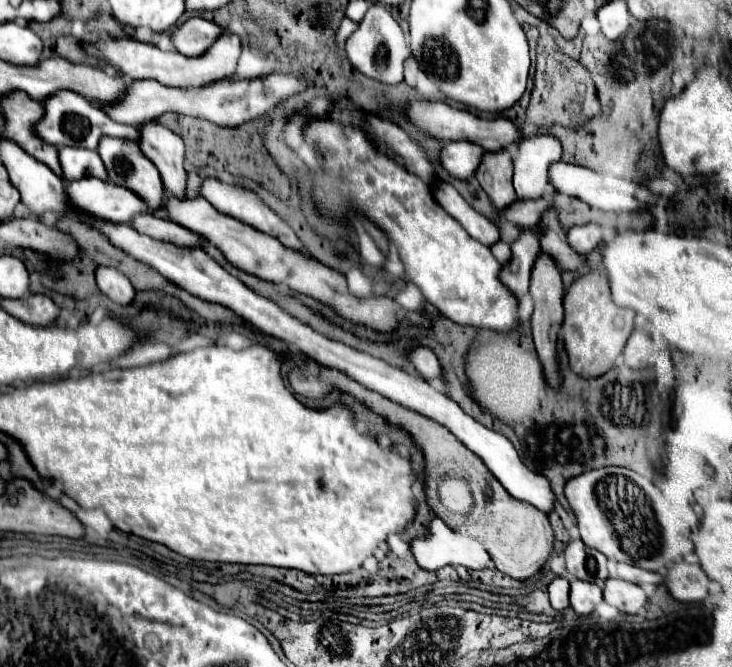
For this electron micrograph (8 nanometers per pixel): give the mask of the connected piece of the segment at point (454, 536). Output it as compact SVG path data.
M435 518L425 538L411 542L417 564L425 570L437 570L445 564L467 566L473 570L485 570L491 562L483 544L471 538L467 532L453 530L441 518Z

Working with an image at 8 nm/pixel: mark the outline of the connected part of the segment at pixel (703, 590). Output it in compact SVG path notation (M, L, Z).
M681 562L671 566L665 584L671 596L679 602L701 602L709 596L709 578L703 574L703 568L695 564Z

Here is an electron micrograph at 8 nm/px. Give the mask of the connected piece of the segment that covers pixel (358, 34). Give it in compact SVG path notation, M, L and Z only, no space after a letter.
M371 4L359 28L347 38L345 52L349 62L369 78L375 78L385 84L399 84L403 82L403 60L409 56L405 46L403 30L399 28L397 20L383 4Z

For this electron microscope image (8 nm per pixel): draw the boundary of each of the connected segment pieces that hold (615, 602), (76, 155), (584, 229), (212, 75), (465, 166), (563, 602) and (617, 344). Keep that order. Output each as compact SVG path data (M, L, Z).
M609 578L603 588L603 598L607 604L615 606L623 614L639 614L647 602L645 592L631 582Z
M59 148L59 162L63 170L63 180L79 180L79 178L89 178L95 176L99 180L107 180L107 170L95 150L87 148Z
M585 224L585 226L573 226L567 232L567 240L569 244L581 252L587 254L591 250L595 250L599 246L599 242L603 240L603 228L599 224Z
M223 34L219 38L219 42L215 42L211 46L211 50L207 50L207 54L199 56L199 58L187 58L179 52L163 52L153 44L145 44L133 38L121 38L121 40L107 40L107 42L83 42L87 54L95 54L95 56L103 56L105 60L109 60L111 66L115 66L117 70L121 70L125 76L133 78L133 80L157 80L165 86L179 86L181 89L195 89L205 86L207 82L215 82L219 78L225 76L233 76L235 74L235 66L241 54L241 46L243 40L237 34Z
M447 142L441 148L439 162L453 178L467 180L467 178L471 178L475 174L481 156L483 156L483 150L477 144L471 144L471 142Z
M555 578L549 584L549 598L555 610L565 610L569 606L569 582L565 578Z
M583 274L579 276L563 298L565 320L563 320L563 340L569 352L571 368L583 376L593 378L601 376L613 368L617 356L623 352L629 334L635 328L635 312L615 306L611 302L611 288L607 274Z

